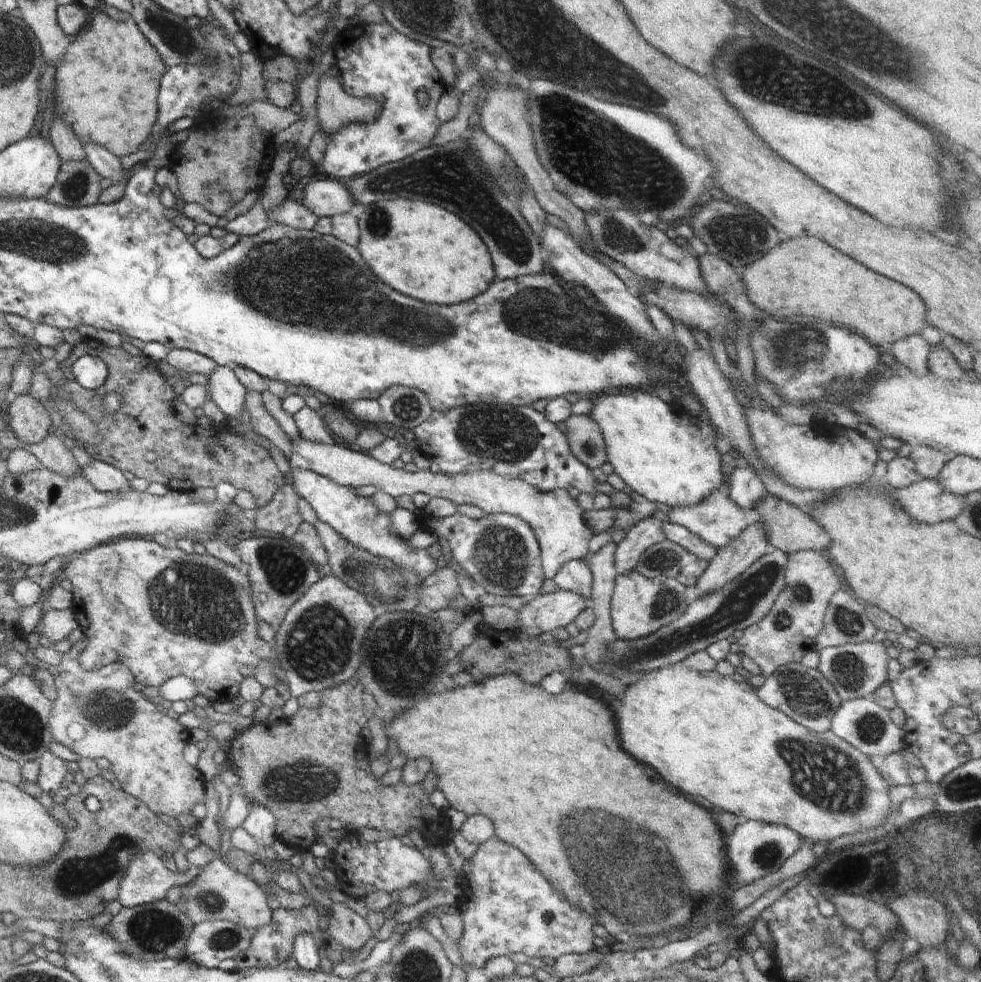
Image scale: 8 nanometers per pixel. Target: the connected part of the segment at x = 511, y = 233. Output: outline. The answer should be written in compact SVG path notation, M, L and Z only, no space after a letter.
M466 137L444 146L429 146L414 152L404 160L386 163L368 172L343 180L354 204L368 206L373 202L397 198L421 200L441 206L458 216L474 229L488 247L496 278L514 279L547 271L544 250L528 222L511 198L506 198L494 176L482 166Z

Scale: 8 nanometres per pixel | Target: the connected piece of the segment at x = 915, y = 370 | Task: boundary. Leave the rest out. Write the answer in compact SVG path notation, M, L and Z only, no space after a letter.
M921 335L906 336L894 342L889 348L894 355L894 358L898 361L901 369L910 370L912 374L928 374L928 356L933 346L928 341L924 340Z

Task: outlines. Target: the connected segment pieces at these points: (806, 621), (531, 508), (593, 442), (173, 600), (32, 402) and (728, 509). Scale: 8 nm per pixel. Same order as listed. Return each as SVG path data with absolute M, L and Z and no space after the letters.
M802 550L789 555L784 588L770 612L760 622L743 630L737 639L740 654L756 662L765 677L774 674L781 666L800 663L808 650L815 650L816 637L822 630L830 598L840 589L842 584L832 564L818 551Z
M298 438L292 441L292 454L289 464L292 468L309 470L326 476L332 482L348 488L360 486L376 486L380 491L389 494L392 498L398 496L414 496L416 492L424 492L430 498L451 500L457 505L477 506L485 514L506 513L522 518L537 536L542 560L542 572L545 578L554 578L558 568L570 560L582 560L589 552L589 542L594 536L592 530L585 526L582 518L584 510L576 498L568 494L568 490L552 490L540 492L538 488L530 486L526 481L516 478L503 478L488 472L466 472L466 474L442 474L429 469L420 471L406 471L396 469L391 465L383 464L354 447L338 444L312 444L310 440Z
M570 415L566 420L566 438L572 454L591 471L608 460L604 437L590 415Z
M121 537L120 539L114 539L96 548L92 548L92 550L80 553L80 556L68 562L63 569L63 574L64 579L73 584L73 603L71 609L82 632L84 632L86 638L89 640L89 646L78 656L82 668L86 671L100 670L100 668L104 668L108 664L120 663L130 669L130 672L136 678L136 682L140 682L144 687L156 686L156 688L159 688L163 682L170 680L174 676L186 676L190 680L194 680L194 684L198 688L198 695L205 697L210 703L218 703L225 707L231 704L234 698L238 696L240 684L242 684L242 680L246 676L254 676L264 688L278 684L279 680L274 673L274 668L279 665L279 654L273 643L264 641L258 636L256 626L259 618L255 613L254 603L252 602L250 580L248 580L244 570L240 572L238 568L234 568L234 566L230 566L230 564L226 564L226 562L222 562L222 560L218 560L218 558L210 555L199 555L195 552L189 554L178 547L173 549L163 547L158 545L153 538Z
M36 396L11 397L6 416L11 430L27 445L42 442L52 432L49 412Z
M726 487L718 488L714 492L710 492L710 496L698 504L692 506L670 506L670 510L664 519L676 526L687 528L692 534L696 534L700 540L704 540L706 544L712 544L716 548L724 548L728 542L732 542L749 521L749 513L742 508L738 508L734 502L731 502Z

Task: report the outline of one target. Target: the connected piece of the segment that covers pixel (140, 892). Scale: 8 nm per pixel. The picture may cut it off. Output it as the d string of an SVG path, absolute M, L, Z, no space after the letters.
M152 851L138 852L128 864L121 880L118 902L123 907L137 907L165 898L174 886L183 886L191 874L172 872L163 859Z

